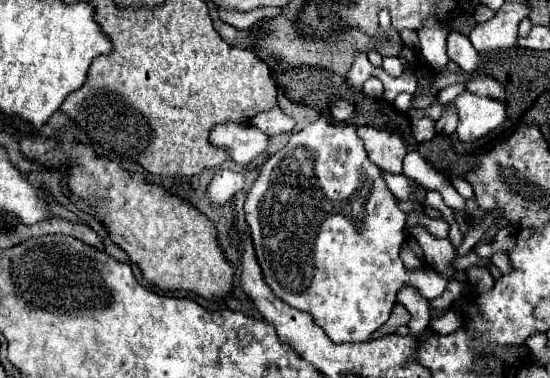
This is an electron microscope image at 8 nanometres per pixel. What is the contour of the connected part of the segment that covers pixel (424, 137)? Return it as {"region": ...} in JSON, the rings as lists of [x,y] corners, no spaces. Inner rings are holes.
{"region":[[[421,119],[417,123],[417,127],[413,129],[413,135],[417,139],[417,143],[423,143],[423,141],[431,141],[435,137],[435,123],[431,119]]]}

